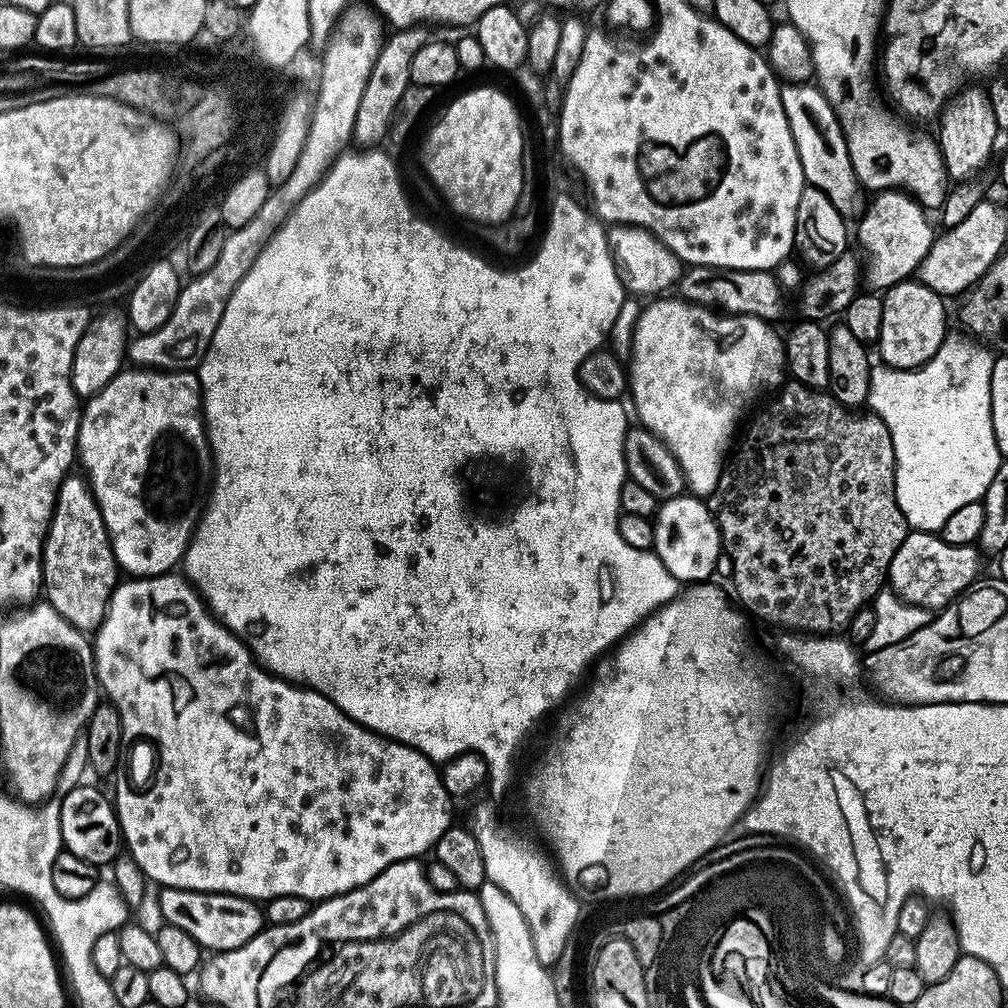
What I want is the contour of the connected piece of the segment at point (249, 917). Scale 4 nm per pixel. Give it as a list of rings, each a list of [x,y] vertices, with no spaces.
[[[160,888],[158,894],[160,894],[161,916],[159,919],[170,926],[178,926],[178,930],[186,930],[186,934],[190,934],[190,938],[194,938],[194,942],[198,942],[201,949],[208,951],[209,948],[209,953],[212,954],[238,950],[238,946],[246,946],[246,942],[250,942],[250,938],[263,932],[266,927],[263,907],[257,901],[247,900],[241,896],[182,890],[181,888]]]

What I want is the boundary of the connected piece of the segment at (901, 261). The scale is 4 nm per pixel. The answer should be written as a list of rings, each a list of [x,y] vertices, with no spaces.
[[[880,190],[873,196],[876,197],[873,200],[871,197],[870,203],[859,217],[860,225],[854,228],[854,236],[864,243],[863,255],[866,263],[862,268],[863,283],[872,290],[887,290],[898,282],[909,279],[919,269],[922,258],[936,241],[938,232],[937,229],[932,229],[932,224],[928,221],[929,213],[925,205],[912,193],[903,190]]]

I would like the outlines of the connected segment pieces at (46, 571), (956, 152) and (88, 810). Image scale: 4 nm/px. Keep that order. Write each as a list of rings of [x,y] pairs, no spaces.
[[[68,475],[58,490],[52,521],[44,539],[42,574],[46,602],[54,606],[70,626],[85,634],[95,633],[104,621],[118,583],[118,565],[96,496],[83,475]]]
[[[965,86],[944,106],[938,117],[940,136],[938,143],[948,179],[952,182],[971,181],[988,164],[992,151],[996,148],[996,135],[1001,135],[1001,128],[995,120],[989,93],[982,87]]]
[[[88,782],[77,784],[74,790],[63,793],[58,800],[60,806],[60,829],[62,830],[63,851],[82,858],[97,866],[111,865],[122,851],[120,823],[116,817],[116,805],[108,800]]]

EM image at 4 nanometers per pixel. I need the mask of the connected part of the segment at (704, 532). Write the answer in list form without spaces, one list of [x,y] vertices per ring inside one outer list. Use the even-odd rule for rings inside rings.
[[[685,494],[663,501],[656,509],[652,525],[654,542],[651,551],[676,580],[691,586],[713,579],[722,553],[720,528],[716,525],[713,509],[701,497]]]

